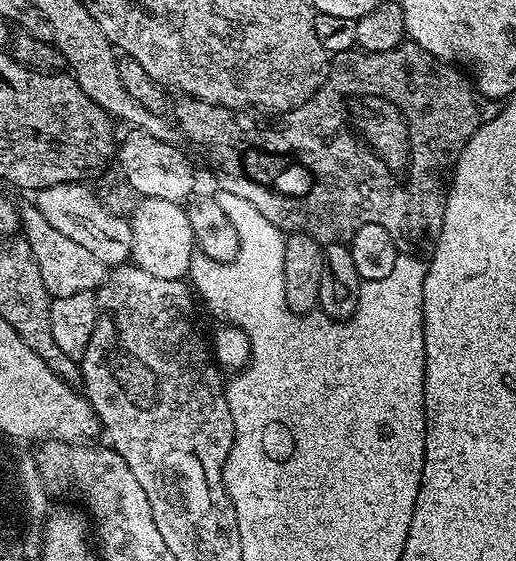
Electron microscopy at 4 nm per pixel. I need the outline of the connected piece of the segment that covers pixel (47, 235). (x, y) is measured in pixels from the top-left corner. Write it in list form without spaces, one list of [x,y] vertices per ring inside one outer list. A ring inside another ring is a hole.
[[[28,203],[28,206],[20,209],[20,223],[23,240],[28,242],[30,251],[38,263],[38,271],[42,271],[42,283],[46,283],[49,297],[90,293],[103,285],[106,267],[102,259],[98,259],[98,255],[90,255],[86,247],[81,247],[78,243],[74,243],[74,239],[62,235],[62,231],[54,231],[54,227],[46,223],[42,211],[37,209],[35,204]]]

